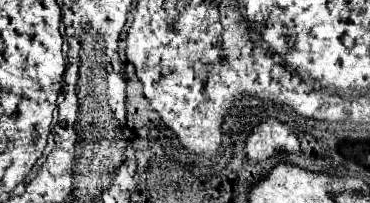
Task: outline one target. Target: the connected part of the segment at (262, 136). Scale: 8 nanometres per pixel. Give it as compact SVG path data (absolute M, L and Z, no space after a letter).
M264 118L248 134L244 150L246 150L250 160L260 162L260 160L270 158L276 150L298 152L300 150L300 140L298 140L298 136L294 132L290 132L276 118Z

